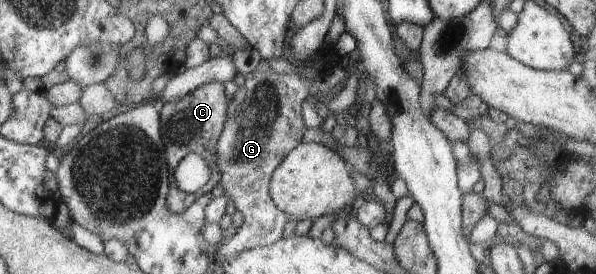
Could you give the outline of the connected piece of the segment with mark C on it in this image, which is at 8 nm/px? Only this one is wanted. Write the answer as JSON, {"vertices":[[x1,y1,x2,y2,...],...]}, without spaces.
{"vertices":[[209,82,201,87,195,89,191,93,188,93,181,100,176,102,169,102,164,104,160,110,160,124,161,124,161,135,163,136,164,152,166,153,166,162,169,163,168,169,175,169,179,162,188,153,194,153,200,155,205,159,205,161,210,165,211,177,210,180,196,191,195,195,192,193,185,193,184,191,177,190,173,191,173,181,171,181,171,191,169,190,168,196,166,197,167,205,173,213,183,212,188,205,194,202,194,196,202,196,203,194,209,194,211,190,220,183,221,172,219,168,216,167,216,145,218,144,218,139,220,133,223,129,223,124,225,123,225,111,228,110,228,99,225,96,224,83,221,82]]}

